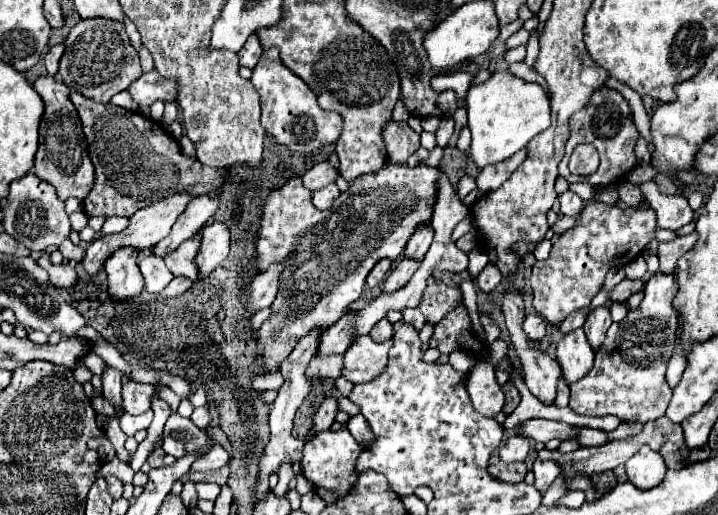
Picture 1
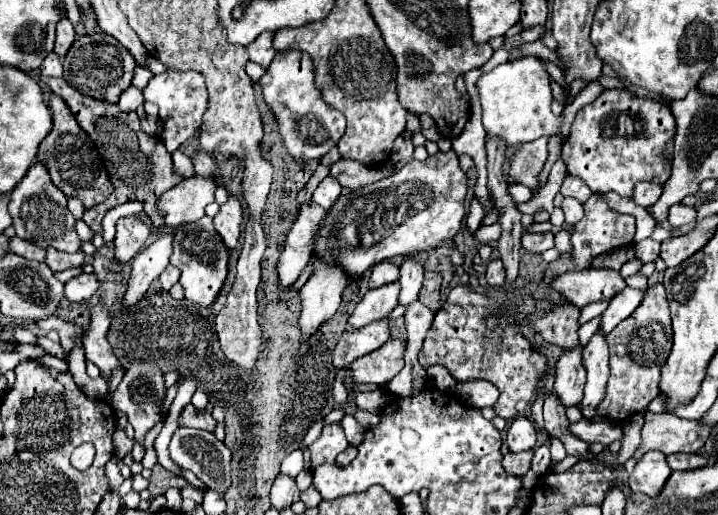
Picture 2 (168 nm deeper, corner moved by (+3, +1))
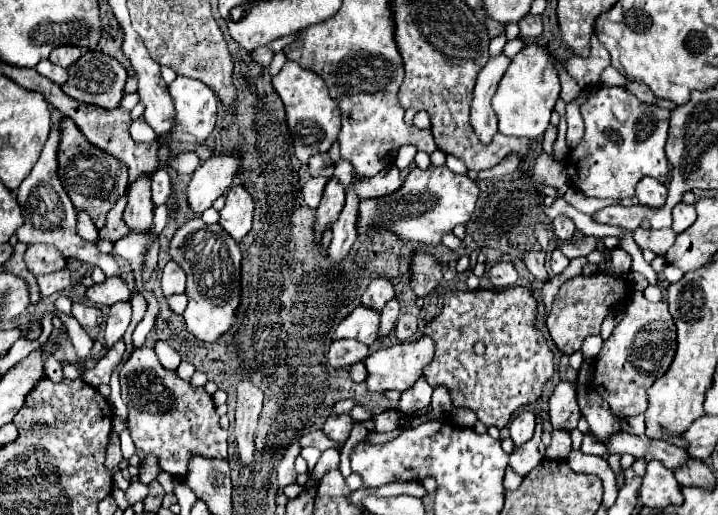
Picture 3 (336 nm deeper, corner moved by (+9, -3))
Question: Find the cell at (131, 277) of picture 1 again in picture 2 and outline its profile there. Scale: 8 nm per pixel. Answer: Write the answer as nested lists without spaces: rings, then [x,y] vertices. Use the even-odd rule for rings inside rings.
[[[135,214],[117,220],[117,234],[115,234],[115,256],[119,262],[129,262],[135,254],[141,252],[145,240],[149,238],[151,228],[139,220]]]

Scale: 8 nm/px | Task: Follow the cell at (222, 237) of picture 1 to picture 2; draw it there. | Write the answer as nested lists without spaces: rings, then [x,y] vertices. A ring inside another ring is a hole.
[[[229,196],[229,200],[221,206],[219,214],[213,218],[213,224],[215,224],[215,230],[221,234],[225,246],[233,250],[241,236],[241,224],[243,224],[241,200],[237,196]]]

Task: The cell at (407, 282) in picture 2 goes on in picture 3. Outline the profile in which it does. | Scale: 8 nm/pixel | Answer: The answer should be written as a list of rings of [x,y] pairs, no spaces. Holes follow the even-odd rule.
[[[393,296],[393,300],[387,302],[387,306],[381,310],[381,324],[379,324],[379,338],[387,336],[391,328],[395,326],[399,318],[399,296]]]

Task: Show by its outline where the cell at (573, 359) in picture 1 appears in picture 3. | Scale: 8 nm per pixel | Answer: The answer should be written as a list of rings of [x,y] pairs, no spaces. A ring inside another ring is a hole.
[[[561,380],[555,386],[553,396],[549,398],[549,418],[555,428],[563,428],[563,430],[577,428],[581,412],[575,398],[575,382]]]

